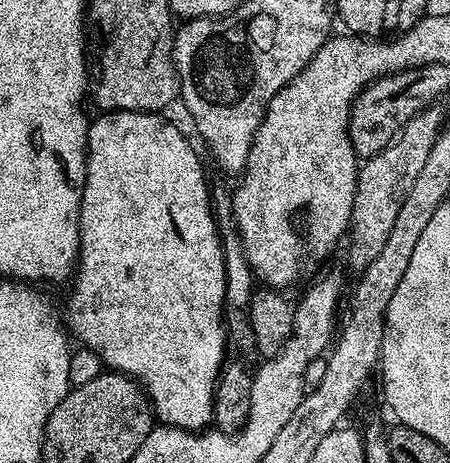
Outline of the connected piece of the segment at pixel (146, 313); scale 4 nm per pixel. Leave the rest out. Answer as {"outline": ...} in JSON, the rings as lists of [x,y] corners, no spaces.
{"outline":[[[111,110],[97,116],[99,118],[89,123],[86,132],[86,183],[82,189],[82,203],[78,213],[78,264],[72,278],[74,287],[71,288],[70,299],[66,302],[64,322],[69,333],[73,337],[75,334],[85,349],[100,356],[103,367],[125,374],[145,389],[150,405],[154,408],[154,417],[161,425],[201,432],[211,425],[214,416],[214,389],[218,383],[218,375],[222,373],[228,358],[226,319],[223,317],[226,277],[222,239],[218,237],[218,223],[214,221],[212,190],[211,187],[206,187],[206,174],[202,171],[202,162],[198,159],[193,144],[182,135],[180,127],[173,126],[168,119],[162,118],[166,116],[149,110]]]}

